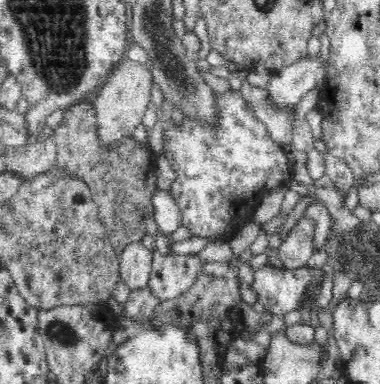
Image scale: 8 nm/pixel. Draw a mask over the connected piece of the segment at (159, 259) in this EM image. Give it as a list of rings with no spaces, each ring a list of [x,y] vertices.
[[[155,249],[151,266],[149,288],[161,301],[178,296],[186,287],[196,282],[204,272],[205,261],[194,255],[162,256]]]

